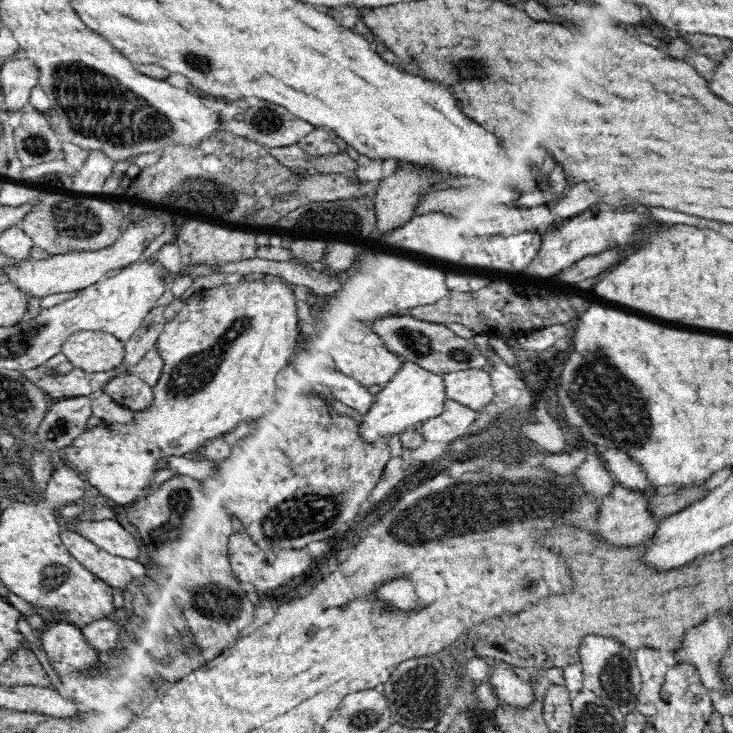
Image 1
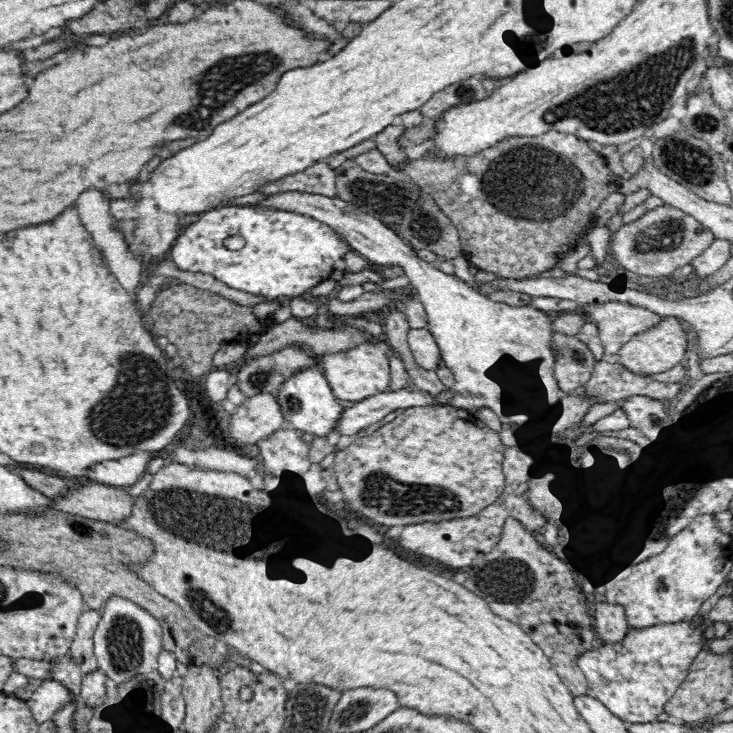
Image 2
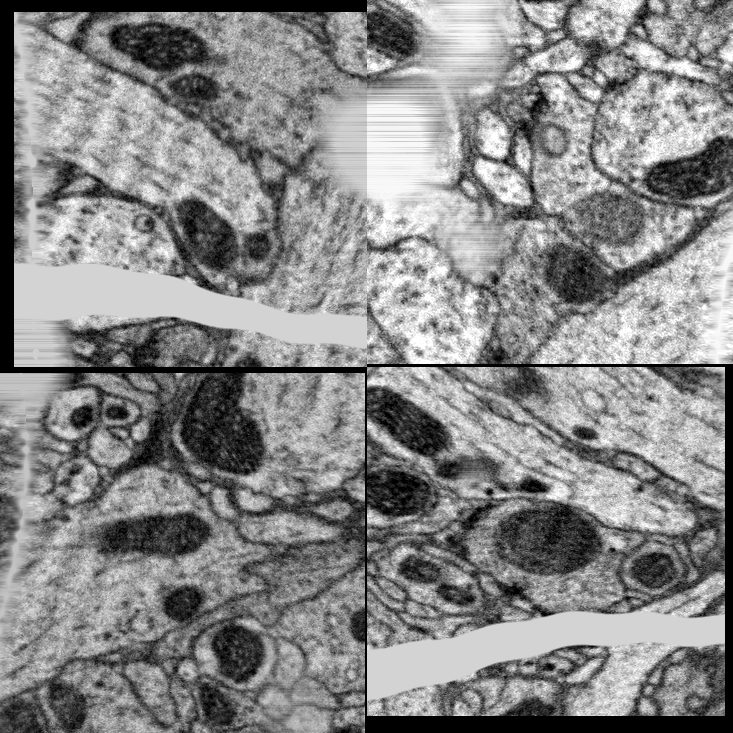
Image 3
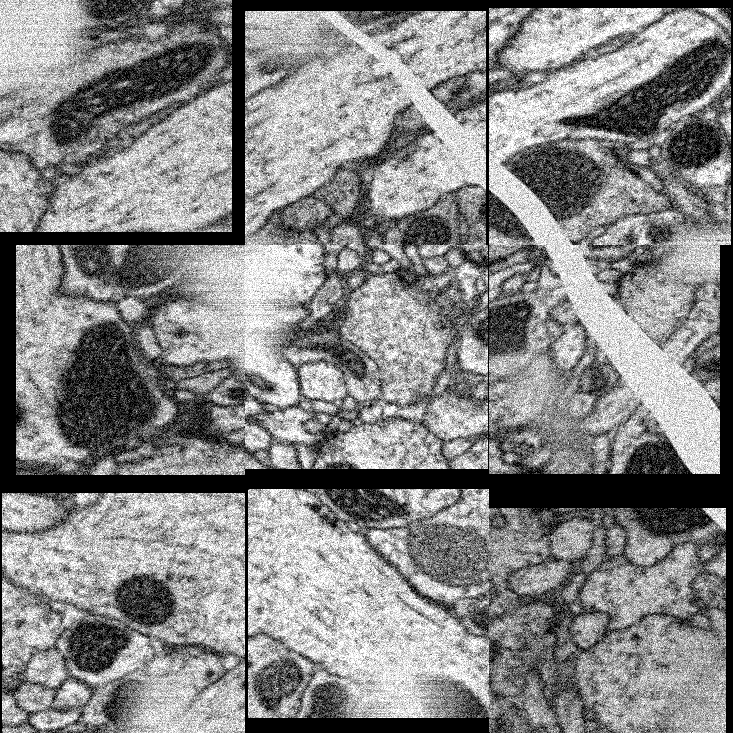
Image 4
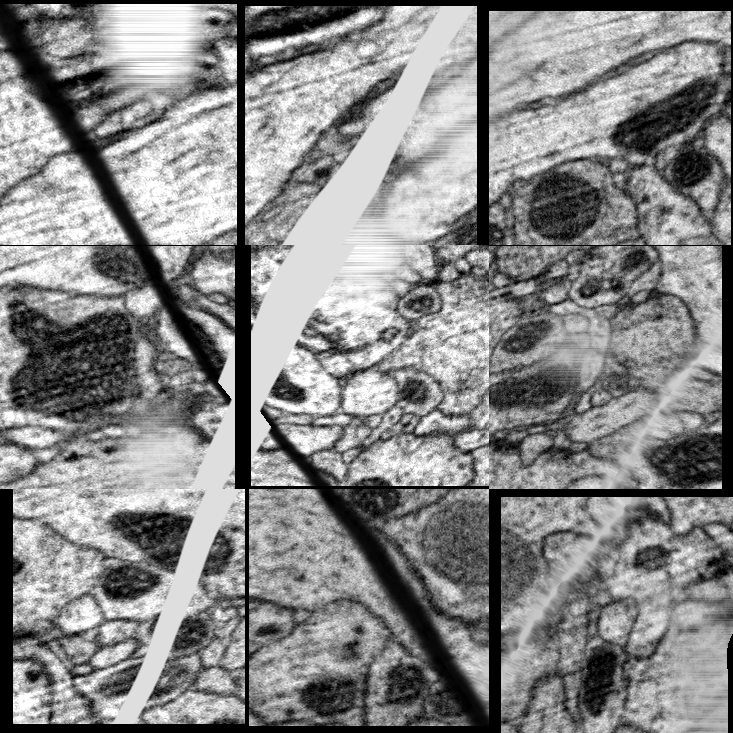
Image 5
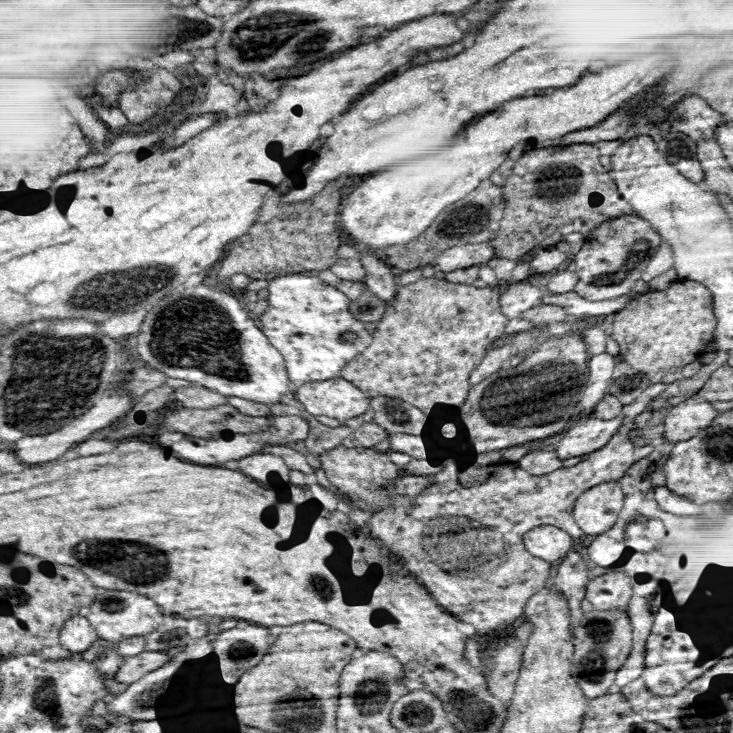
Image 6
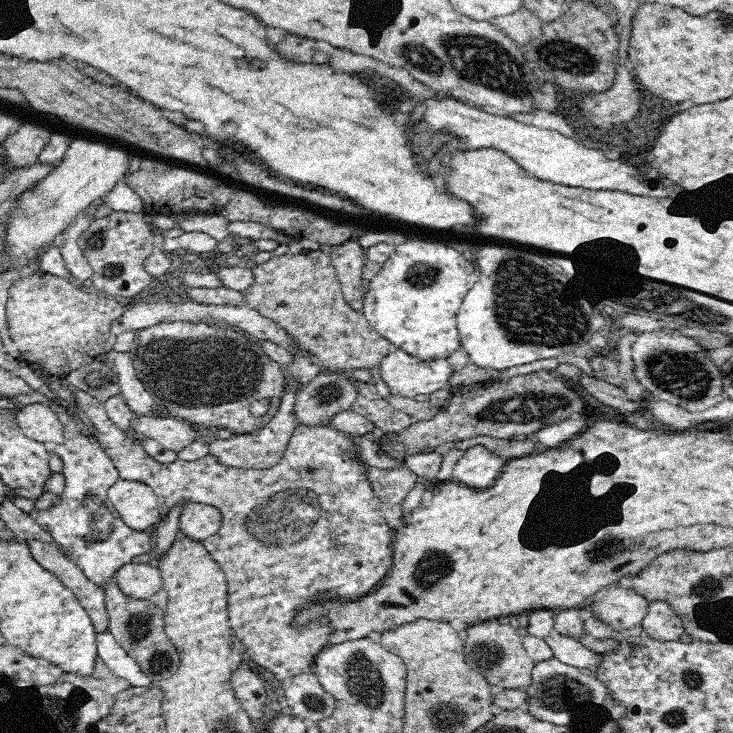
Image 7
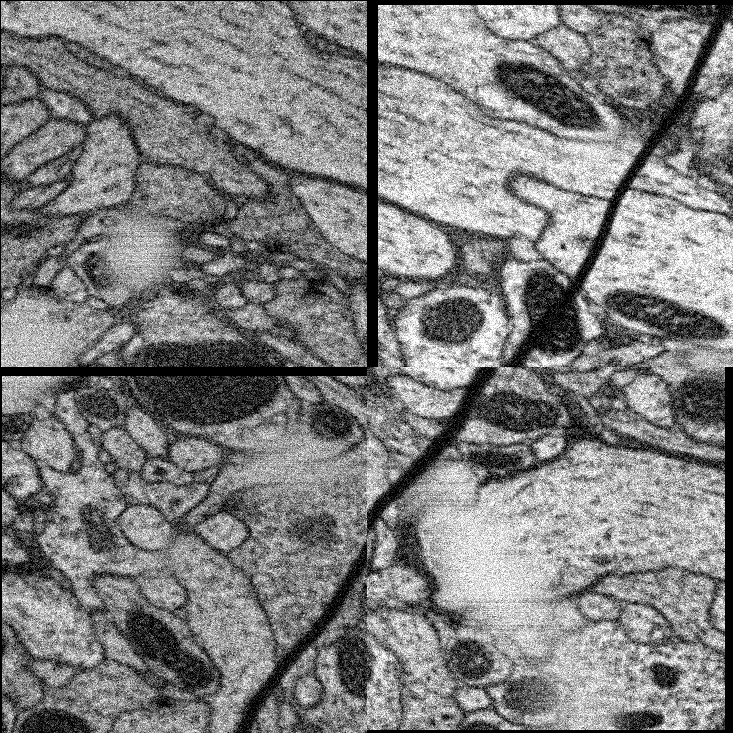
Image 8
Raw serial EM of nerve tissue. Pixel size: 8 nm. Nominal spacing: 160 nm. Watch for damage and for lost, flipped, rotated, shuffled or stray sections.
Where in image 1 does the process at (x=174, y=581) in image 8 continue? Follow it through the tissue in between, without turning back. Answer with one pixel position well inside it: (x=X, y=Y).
(x=103, y=634)

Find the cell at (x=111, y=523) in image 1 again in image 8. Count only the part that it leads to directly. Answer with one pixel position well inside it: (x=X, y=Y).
(x=225, y=531)

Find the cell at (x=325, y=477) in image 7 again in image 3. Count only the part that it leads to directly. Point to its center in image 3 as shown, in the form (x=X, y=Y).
(x=621, y=229)

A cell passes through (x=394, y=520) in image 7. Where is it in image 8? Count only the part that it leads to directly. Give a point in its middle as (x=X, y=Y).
(x=388, y=541)

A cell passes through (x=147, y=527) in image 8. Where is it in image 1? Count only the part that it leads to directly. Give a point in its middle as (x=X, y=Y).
(x=223, y=350)

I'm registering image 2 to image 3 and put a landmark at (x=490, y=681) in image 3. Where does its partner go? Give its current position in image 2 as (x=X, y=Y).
(x=583, y=311)

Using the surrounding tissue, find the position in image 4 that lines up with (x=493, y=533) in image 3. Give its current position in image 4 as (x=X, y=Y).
(x=603, y=178)

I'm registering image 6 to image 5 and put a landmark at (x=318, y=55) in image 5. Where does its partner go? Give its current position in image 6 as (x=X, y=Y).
(x=334, y=52)

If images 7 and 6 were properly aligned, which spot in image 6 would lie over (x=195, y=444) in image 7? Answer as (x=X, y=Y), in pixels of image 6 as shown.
(x=536, y=462)

